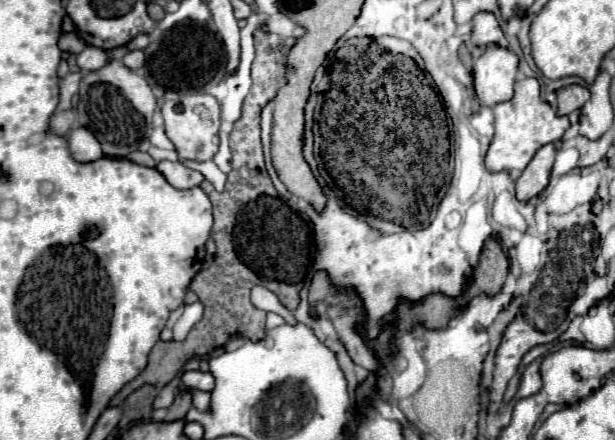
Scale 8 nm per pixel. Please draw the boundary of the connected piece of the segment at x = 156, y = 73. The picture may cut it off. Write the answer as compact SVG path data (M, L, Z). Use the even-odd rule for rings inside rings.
M186 21L170 31L166 31L160 39L152 41L146 49L146 67L156 85L178 91L178 89L202 89L208 81L216 77L226 65L226 53L222 43L216 41L214 33L208 31L202 23Z

